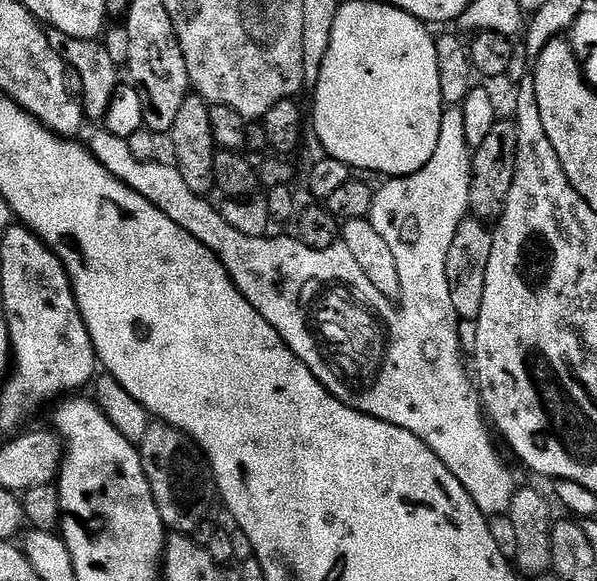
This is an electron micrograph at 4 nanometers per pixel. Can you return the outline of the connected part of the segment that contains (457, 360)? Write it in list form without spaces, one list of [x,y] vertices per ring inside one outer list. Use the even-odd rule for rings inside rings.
[[[431,162],[425,168],[421,168],[418,174],[423,176],[423,186],[419,186],[414,176],[397,178],[386,183],[389,185],[382,192],[380,189],[373,198],[371,221],[379,234],[380,243],[386,245],[395,262],[395,269],[398,270],[402,328],[398,331],[397,345],[392,351],[391,359],[385,362],[384,368],[377,374],[381,387],[374,387],[372,395],[364,399],[363,408],[369,408],[371,416],[392,424],[394,428],[402,428],[418,436],[463,487],[476,490],[484,480],[489,480],[493,476],[497,508],[501,514],[505,514],[508,513],[513,501],[515,483],[513,484],[512,478],[509,477],[503,461],[495,461],[493,468],[489,465],[497,456],[493,446],[494,437],[487,427],[487,417],[474,381],[470,377],[469,380],[465,377],[465,368],[461,365],[461,336],[457,333],[459,318],[453,309],[451,290],[447,282],[447,254],[451,250],[451,242],[455,242],[455,234],[461,223],[467,218],[469,190],[443,188],[443,184],[451,184],[453,180],[433,180],[449,172],[441,170],[439,174],[439,169]]]

